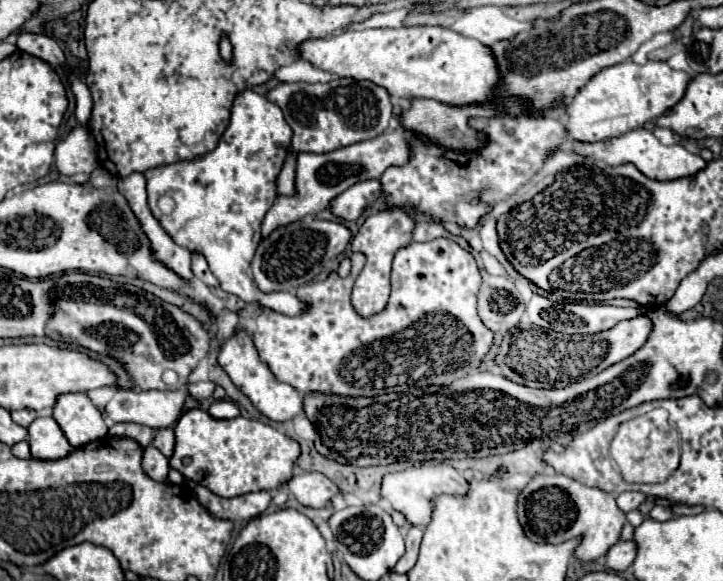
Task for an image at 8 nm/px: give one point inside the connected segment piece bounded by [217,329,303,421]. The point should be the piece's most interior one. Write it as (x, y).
(238, 356)

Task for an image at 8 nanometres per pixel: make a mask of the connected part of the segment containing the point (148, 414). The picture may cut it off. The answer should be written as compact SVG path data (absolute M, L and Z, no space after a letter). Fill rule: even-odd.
M117 389L105 413L115 423L139 423L151 429L173 427L185 411L185 391L141 391Z

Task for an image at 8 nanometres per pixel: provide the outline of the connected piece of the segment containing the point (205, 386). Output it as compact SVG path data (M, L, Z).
M199 381L188 386L188 392L196 400L202 400L212 396L215 389L213 381Z

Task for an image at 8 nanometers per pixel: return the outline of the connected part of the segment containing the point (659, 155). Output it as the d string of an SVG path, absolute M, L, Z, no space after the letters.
M633 129L621 137L613 137L613 139L601 141L601 143L575 143L575 151L584 156L585 163L588 158L602 160L609 165L633 163L641 173L645 173L649 179L655 179L655 181L673 181L673 179L681 179L681 177L691 177L693 173L699 173L707 165L699 155L689 153L681 145L667 147L667 145L659 143L655 139L655 135L645 129Z

